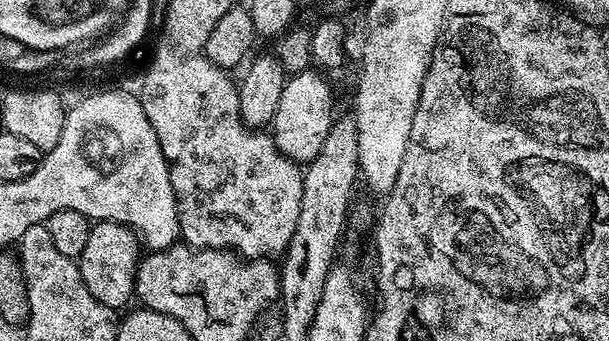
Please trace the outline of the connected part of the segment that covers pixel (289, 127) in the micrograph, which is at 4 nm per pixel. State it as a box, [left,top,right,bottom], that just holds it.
[272,68,336,164]

